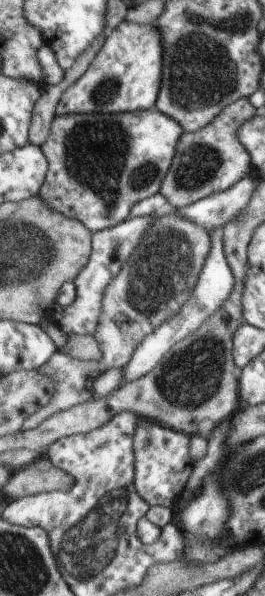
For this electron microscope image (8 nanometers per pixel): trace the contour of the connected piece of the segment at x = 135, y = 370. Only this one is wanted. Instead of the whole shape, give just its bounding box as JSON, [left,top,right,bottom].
[121,228,234,383]

